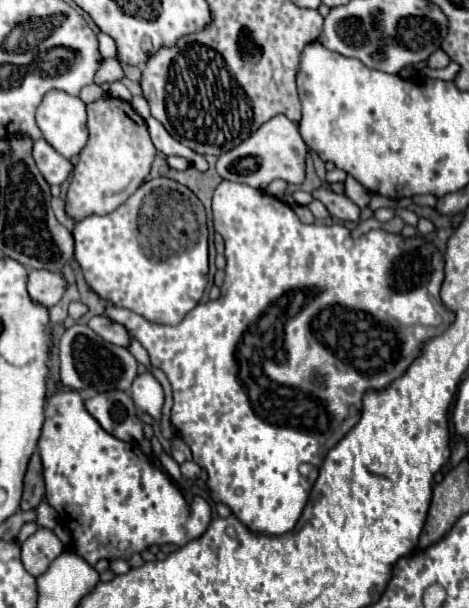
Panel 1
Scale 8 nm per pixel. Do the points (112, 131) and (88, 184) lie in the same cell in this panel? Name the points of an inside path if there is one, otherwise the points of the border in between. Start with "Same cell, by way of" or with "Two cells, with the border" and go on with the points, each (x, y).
Same cell, by way of (109, 161)

